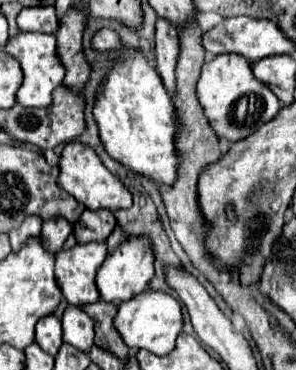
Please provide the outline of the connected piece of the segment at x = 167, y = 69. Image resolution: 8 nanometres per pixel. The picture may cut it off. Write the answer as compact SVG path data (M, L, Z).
M167 19L155 23L155 69L161 75L165 89L173 95L175 65L177 65L177 29Z

